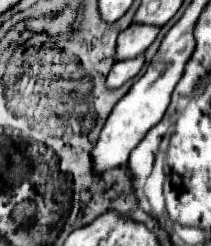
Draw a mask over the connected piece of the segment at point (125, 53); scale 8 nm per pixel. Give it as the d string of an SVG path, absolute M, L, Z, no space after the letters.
M151 25L127 27L117 37L115 61L125 61L125 59L131 59L131 57L143 55L143 51L153 43L157 33L159 33L159 27L151 27Z

